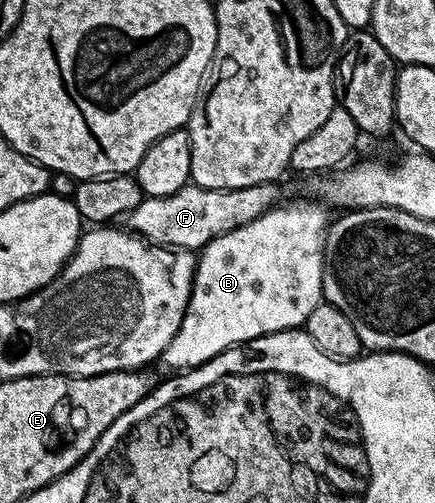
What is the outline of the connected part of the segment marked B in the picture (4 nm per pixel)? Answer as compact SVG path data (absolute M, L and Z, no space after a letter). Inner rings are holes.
M310 200L281 204L269 208L267 212L260 214L260 218L228 234L220 234L220 238L208 242L201 249L194 265L194 285L186 313L180 322L180 330L176 330L172 342L160 357L161 363L174 368L170 370L198 368L224 350L247 344L249 340L289 328L302 328L308 314L312 314L312 310L323 303L322 251L326 245L327 209L321 203L313 204Z

